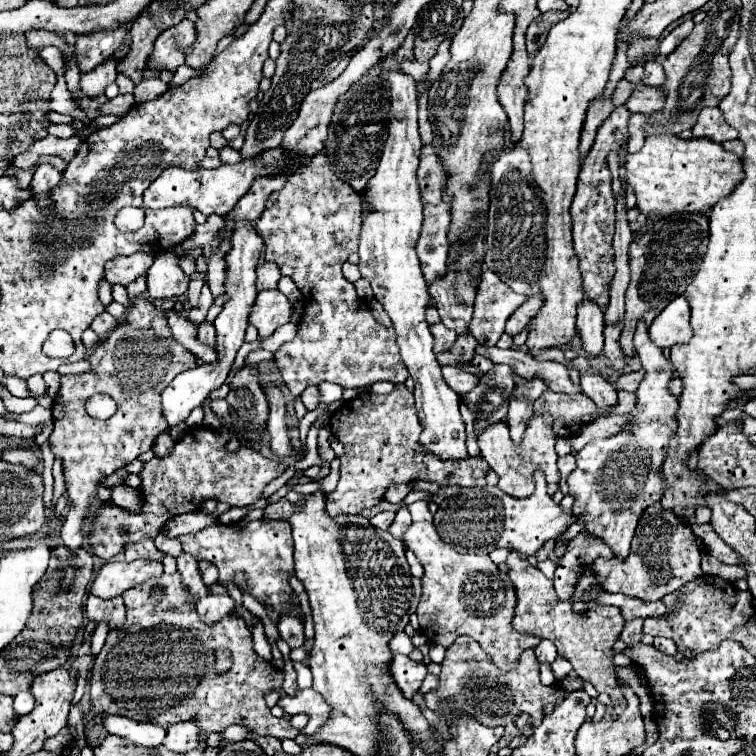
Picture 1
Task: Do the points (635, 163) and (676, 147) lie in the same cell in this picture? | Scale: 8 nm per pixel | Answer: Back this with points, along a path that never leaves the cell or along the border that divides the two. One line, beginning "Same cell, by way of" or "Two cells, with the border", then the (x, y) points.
Same cell, by way of (645, 153)

